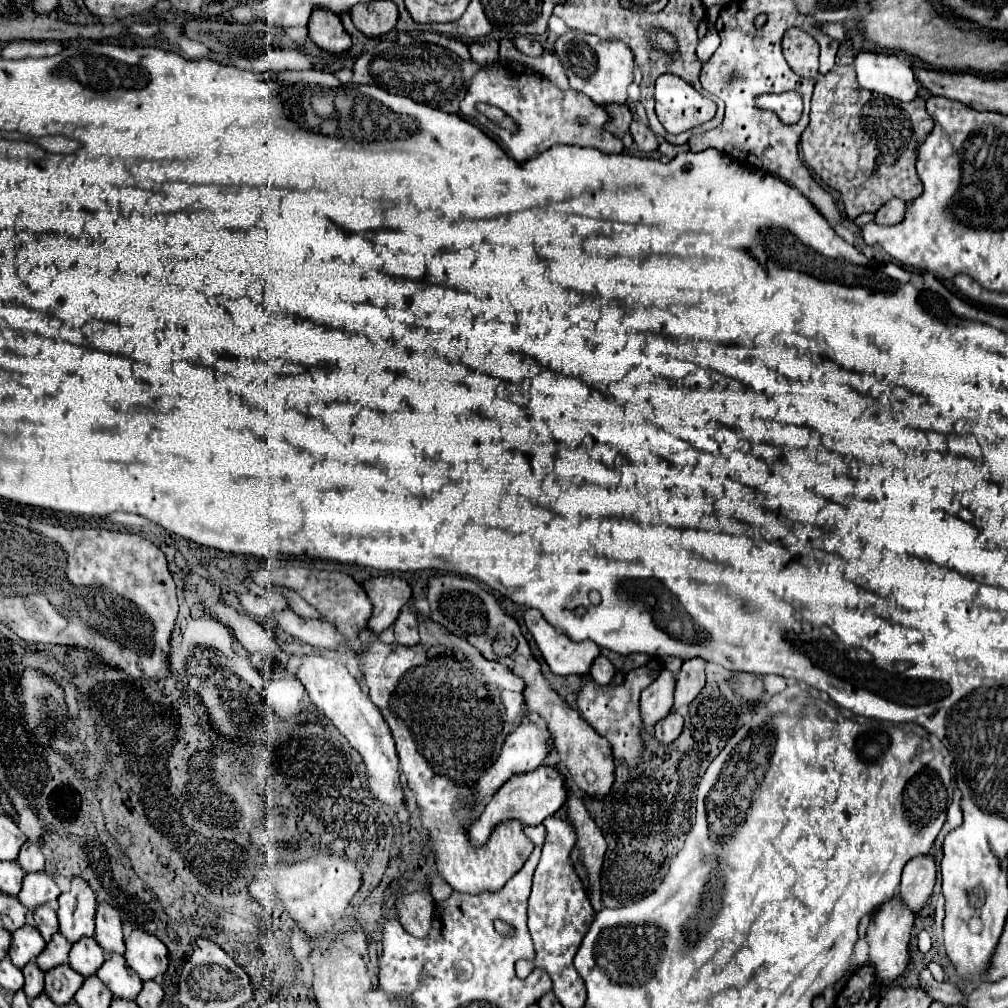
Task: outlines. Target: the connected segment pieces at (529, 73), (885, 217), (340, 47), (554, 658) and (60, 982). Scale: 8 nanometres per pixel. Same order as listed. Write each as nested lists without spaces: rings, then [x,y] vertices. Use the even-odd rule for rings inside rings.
[[[496,60],[492,64],[482,66],[482,72],[474,74],[474,80],[470,82],[470,88],[466,90],[466,96],[460,104],[460,114],[476,122],[480,128],[492,132],[496,138],[500,138],[508,154],[518,162],[536,158],[538,154],[542,154],[554,144],[590,146],[590,148],[602,150],[604,154],[618,154],[624,150],[622,140],[610,134],[608,130],[604,130],[604,124],[608,122],[608,112],[602,106],[596,106],[588,96],[572,88],[560,90],[548,78],[544,78],[542,74],[518,62]],[[478,102],[486,102],[486,104],[492,104],[504,110],[518,124],[518,132],[512,134],[492,124],[484,114],[476,112]],[[580,118],[584,118],[586,122],[580,124],[578,122]]]
[[[892,198],[874,214],[874,222],[884,224],[884,226],[898,224],[904,218],[904,210],[906,210],[906,204],[898,198]]]
[[[324,8],[312,12],[308,24],[308,36],[318,48],[326,52],[346,52],[352,46],[350,34],[344,30],[340,16]]]
[[[528,608],[524,612],[526,626],[536,640],[542,658],[550,666],[554,674],[568,676],[568,674],[588,674],[594,658],[600,654],[600,648],[592,640],[582,640],[574,642],[568,636],[560,634],[546,618],[542,616],[540,610]],[[588,652],[590,652],[590,666],[588,666]]]
[[[68,964],[46,972],[46,996],[56,1004],[64,1006],[74,1000],[74,992],[84,984],[84,976],[74,972]]]

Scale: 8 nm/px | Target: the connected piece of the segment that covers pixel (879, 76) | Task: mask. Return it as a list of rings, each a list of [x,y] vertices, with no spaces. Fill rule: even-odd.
[[[860,52],[854,60],[862,88],[886,94],[900,102],[910,102],[918,94],[918,82],[912,66],[904,56]]]

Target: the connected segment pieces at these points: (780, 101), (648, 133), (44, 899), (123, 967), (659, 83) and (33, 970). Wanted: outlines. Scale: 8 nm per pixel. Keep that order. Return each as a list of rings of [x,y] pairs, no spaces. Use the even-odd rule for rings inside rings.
[[[782,92],[782,94],[762,94],[756,98],[758,108],[772,110],[780,116],[784,124],[796,124],[802,116],[802,96],[800,92]]]
[[[632,122],[630,132],[632,132],[632,138],[634,138],[638,150],[642,150],[642,152],[654,152],[654,150],[658,150],[658,138],[656,138],[656,134],[646,124]]]
[[[36,872],[24,876],[24,884],[18,894],[18,900],[28,908],[28,912],[32,912],[42,904],[58,900],[58,896],[60,896],[60,888],[56,886],[54,878],[46,872]]]
[[[108,954],[96,976],[110,988],[116,998],[134,1000],[134,996],[138,996],[138,992],[142,990],[142,980],[136,972],[128,968],[126,960],[118,954]]]
[[[662,74],[656,80],[656,116],[668,132],[686,132],[708,122],[714,114],[716,104],[698,94],[680,76]]]
[[[30,962],[22,972],[26,978],[24,992],[26,992],[28,1000],[34,1000],[34,996],[40,996],[44,990],[44,972],[34,962]]]

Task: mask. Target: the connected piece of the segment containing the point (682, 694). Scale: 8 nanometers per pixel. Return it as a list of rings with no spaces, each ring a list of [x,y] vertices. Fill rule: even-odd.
[[[692,658],[682,664],[676,682],[672,712],[678,712],[680,708],[688,706],[700,694],[700,690],[704,688],[704,666],[706,662],[702,658]]]

